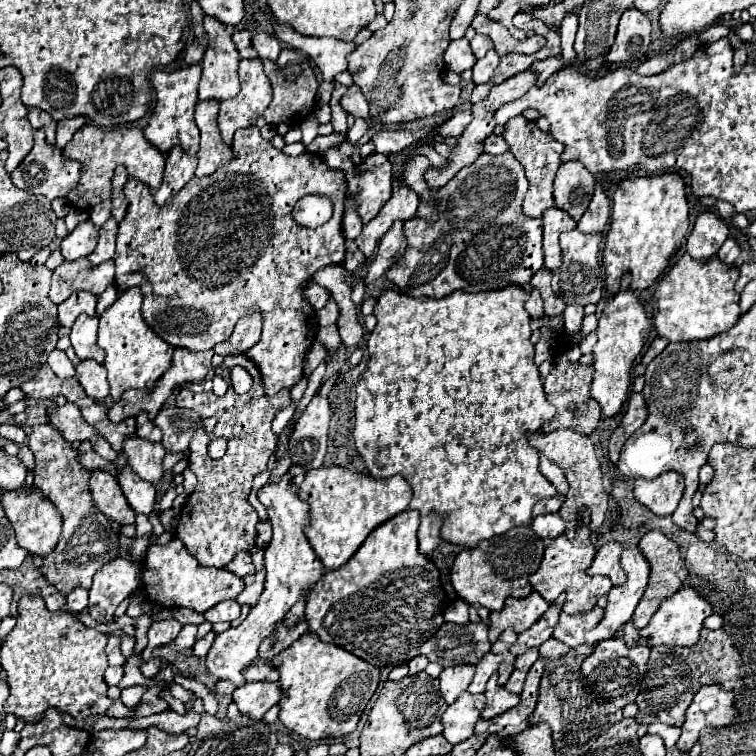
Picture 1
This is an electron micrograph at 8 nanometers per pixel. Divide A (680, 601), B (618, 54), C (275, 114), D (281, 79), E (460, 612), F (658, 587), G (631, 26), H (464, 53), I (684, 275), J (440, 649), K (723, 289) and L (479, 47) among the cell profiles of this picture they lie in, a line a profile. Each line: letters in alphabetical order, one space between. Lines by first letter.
A
B G
C D
E
F
H
I K
J
L

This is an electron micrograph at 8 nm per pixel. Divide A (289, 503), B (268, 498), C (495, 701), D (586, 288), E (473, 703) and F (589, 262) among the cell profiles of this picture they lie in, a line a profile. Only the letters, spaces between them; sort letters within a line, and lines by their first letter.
A B
C
D F
E

